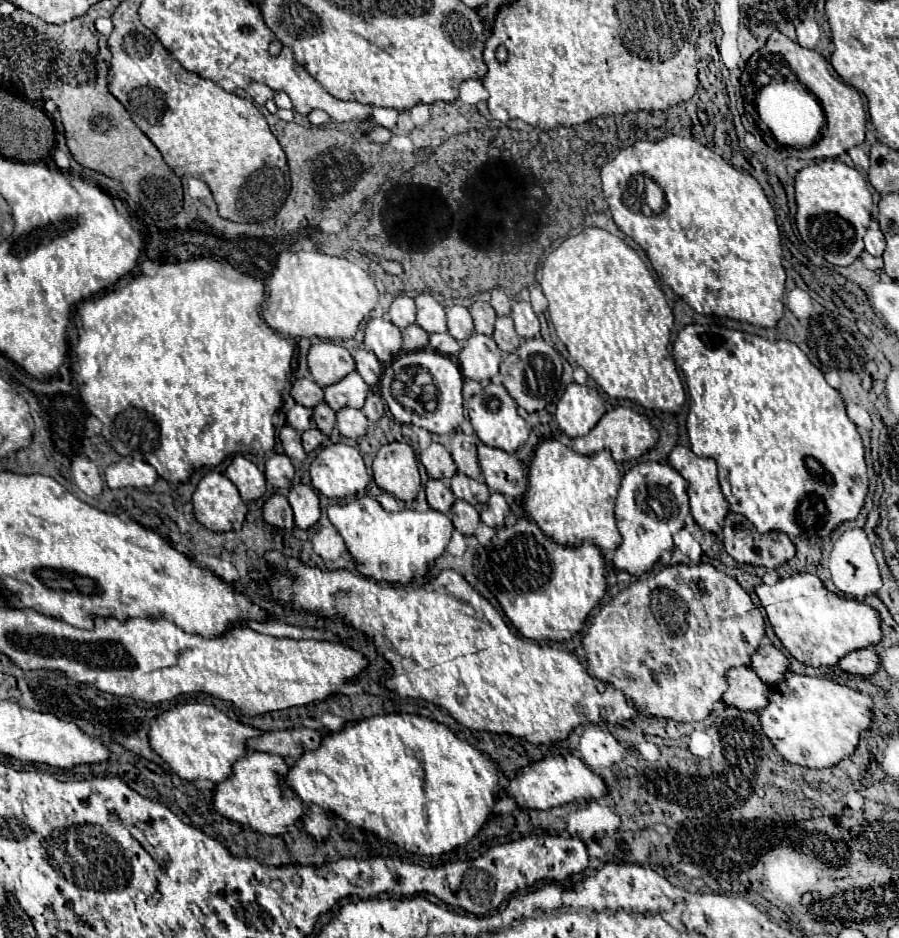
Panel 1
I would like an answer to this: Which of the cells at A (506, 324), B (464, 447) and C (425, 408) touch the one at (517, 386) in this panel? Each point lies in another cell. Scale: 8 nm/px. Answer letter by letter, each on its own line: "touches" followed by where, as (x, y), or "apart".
A: touches (515, 349)
B: apart
C: apart

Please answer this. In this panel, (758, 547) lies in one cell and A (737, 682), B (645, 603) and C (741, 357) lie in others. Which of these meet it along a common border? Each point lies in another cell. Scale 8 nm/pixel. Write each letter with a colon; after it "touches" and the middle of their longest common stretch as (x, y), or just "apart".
A: apart
B: apart
C: touches (757, 529)

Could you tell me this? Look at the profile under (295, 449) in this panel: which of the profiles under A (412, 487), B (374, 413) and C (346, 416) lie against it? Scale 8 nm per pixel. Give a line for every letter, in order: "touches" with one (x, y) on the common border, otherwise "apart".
A: apart
B: apart
C: apart

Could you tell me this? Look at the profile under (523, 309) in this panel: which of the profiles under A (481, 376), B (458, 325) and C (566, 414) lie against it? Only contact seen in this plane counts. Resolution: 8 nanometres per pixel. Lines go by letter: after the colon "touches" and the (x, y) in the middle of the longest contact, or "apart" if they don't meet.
A: apart
B: apart
C: apart

